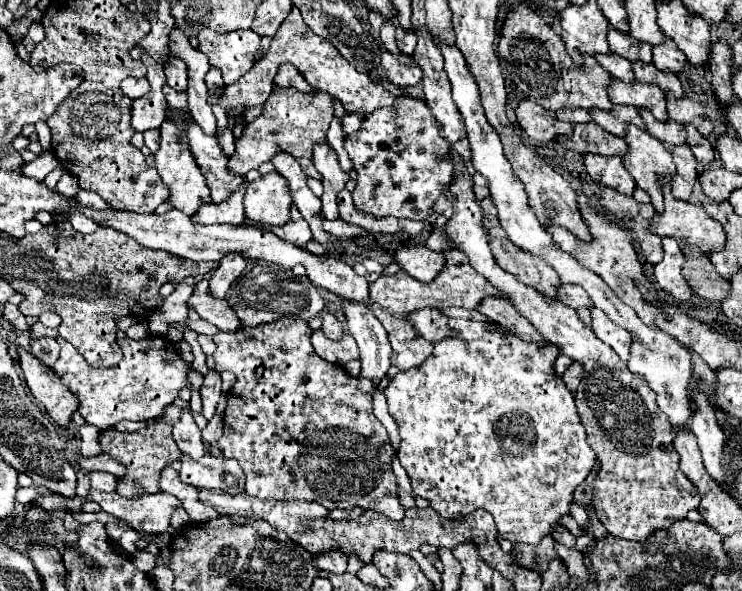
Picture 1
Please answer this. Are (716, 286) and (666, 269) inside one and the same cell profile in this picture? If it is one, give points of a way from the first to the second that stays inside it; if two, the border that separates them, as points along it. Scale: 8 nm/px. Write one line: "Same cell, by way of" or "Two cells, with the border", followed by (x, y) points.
Two cells, with the border (681, 247), (681, 252), (683, 253), (684, 258), (682, 273), (683, 276), (687, 279), (687, 282), (691, 287), (692, 293)

